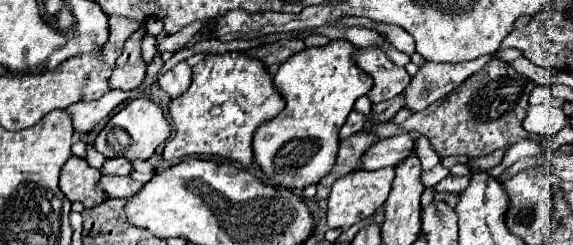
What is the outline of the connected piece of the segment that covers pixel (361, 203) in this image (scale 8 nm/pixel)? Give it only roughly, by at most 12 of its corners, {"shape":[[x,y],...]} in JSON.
{"shape":[[356,169],[332,185],[328,227],[348,229],[384,205],[394,169]]}

